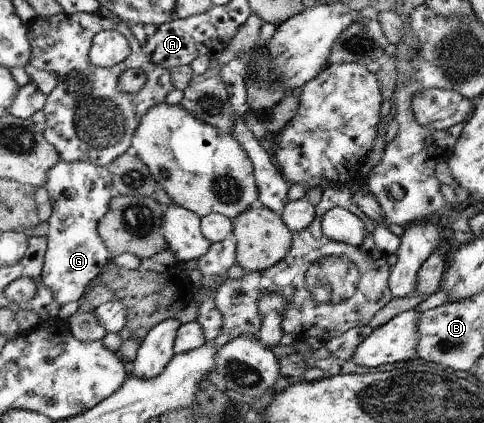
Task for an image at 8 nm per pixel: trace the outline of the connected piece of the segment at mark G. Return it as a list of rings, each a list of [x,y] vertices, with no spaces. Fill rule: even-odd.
[[[61,159],[51,167],[44,186],[53,210],[47,220],[48,250],[43,263],[42,281],[61,306],[70,301],[81,302],[88,283],[98,277],[112,259],[107,244],[99,234],[98,225],[113,198],[114,179],[107,166],[90,162],[65,162]]]

